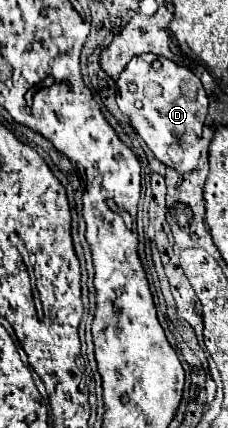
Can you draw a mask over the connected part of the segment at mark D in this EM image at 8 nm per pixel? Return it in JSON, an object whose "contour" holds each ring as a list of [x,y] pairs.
{"contour":[[[141,54],[125,66],[125,72],[117,80],[117,90],[119,108],[125,110],[131,126],[149,146],[155,158],[179,174],[195,170],[201,156],[201,130],[209,106],[201,80],[189,68],[163,56]]]}

